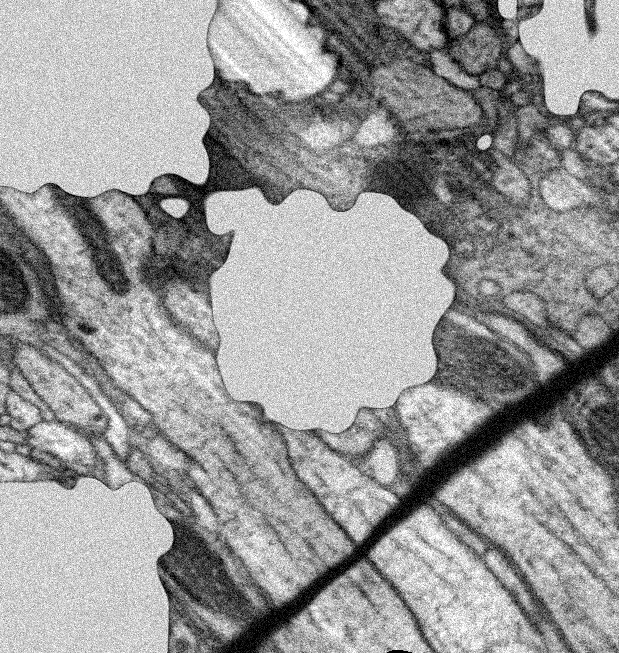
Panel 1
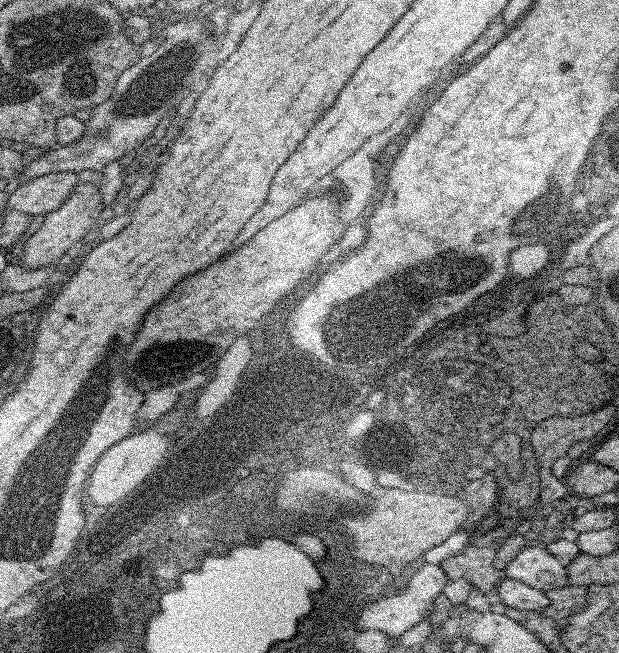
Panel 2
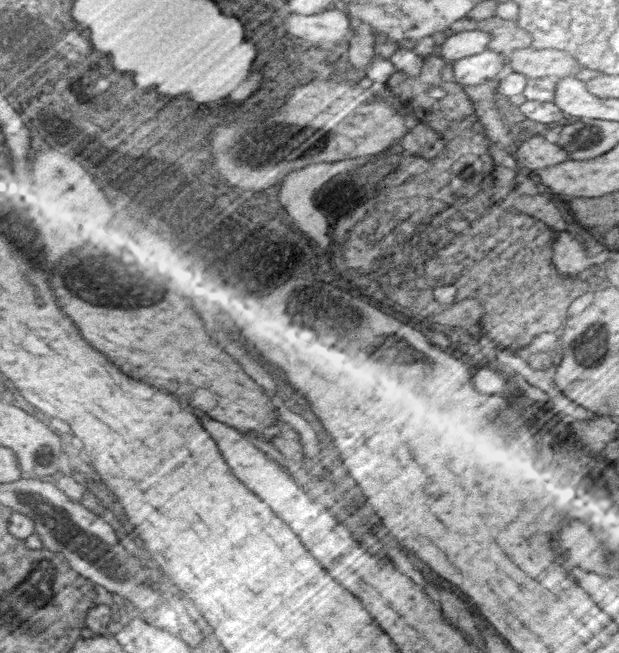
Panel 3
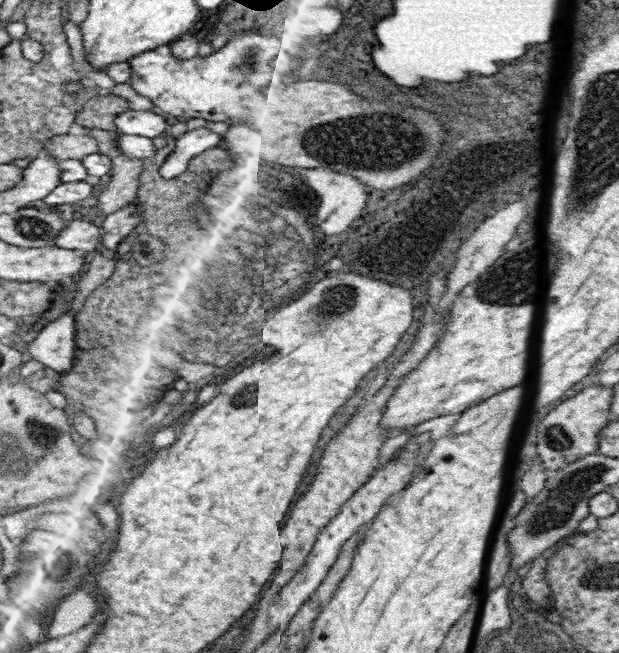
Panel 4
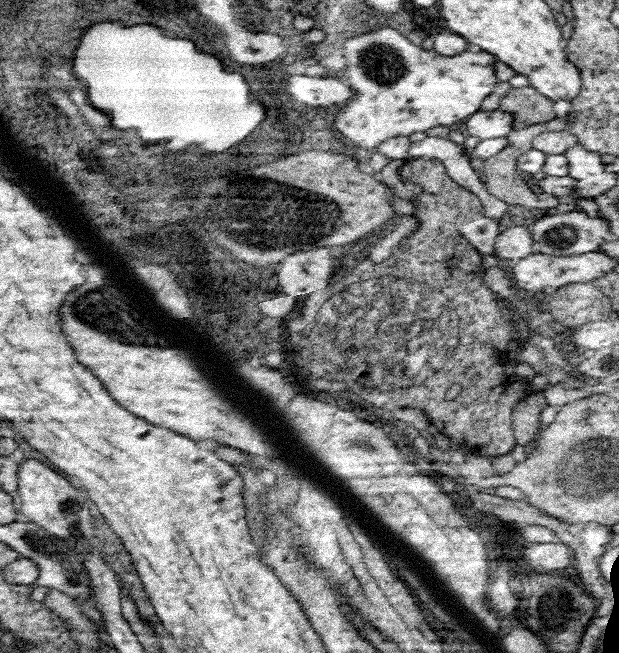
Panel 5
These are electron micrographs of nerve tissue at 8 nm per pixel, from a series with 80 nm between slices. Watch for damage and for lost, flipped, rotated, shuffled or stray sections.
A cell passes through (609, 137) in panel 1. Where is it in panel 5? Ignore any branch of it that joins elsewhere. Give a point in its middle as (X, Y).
(514, 243)

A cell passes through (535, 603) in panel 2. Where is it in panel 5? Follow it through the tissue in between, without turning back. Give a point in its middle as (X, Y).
(491, 125)

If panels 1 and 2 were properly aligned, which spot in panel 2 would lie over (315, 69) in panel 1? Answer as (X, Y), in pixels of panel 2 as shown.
(316, 556)

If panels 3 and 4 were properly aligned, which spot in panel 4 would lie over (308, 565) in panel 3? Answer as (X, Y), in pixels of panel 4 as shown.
(345, 575)

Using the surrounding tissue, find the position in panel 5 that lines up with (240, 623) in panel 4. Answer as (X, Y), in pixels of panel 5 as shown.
(435, 626)

